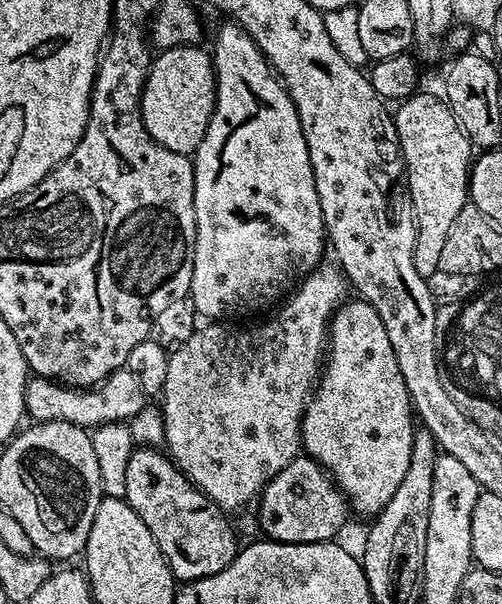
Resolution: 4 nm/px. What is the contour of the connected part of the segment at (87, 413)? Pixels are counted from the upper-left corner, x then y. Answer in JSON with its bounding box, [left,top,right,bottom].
[24,367,146,429]

